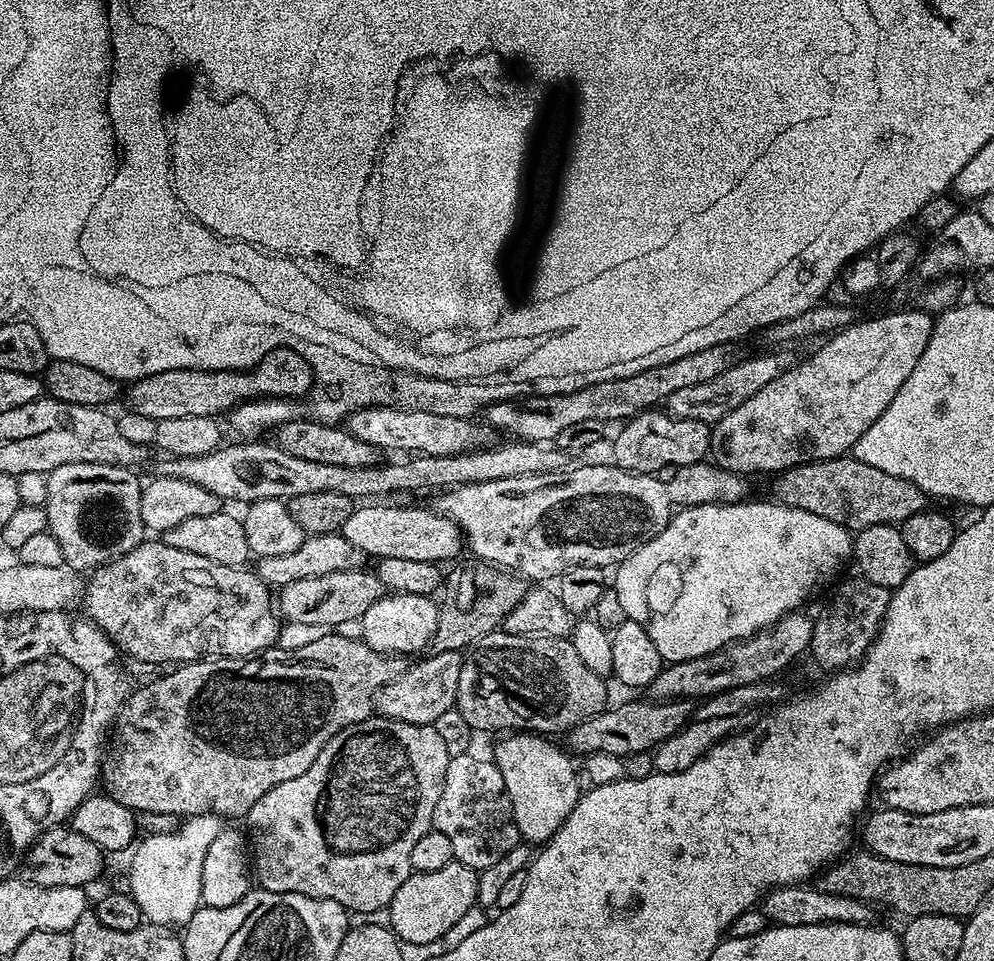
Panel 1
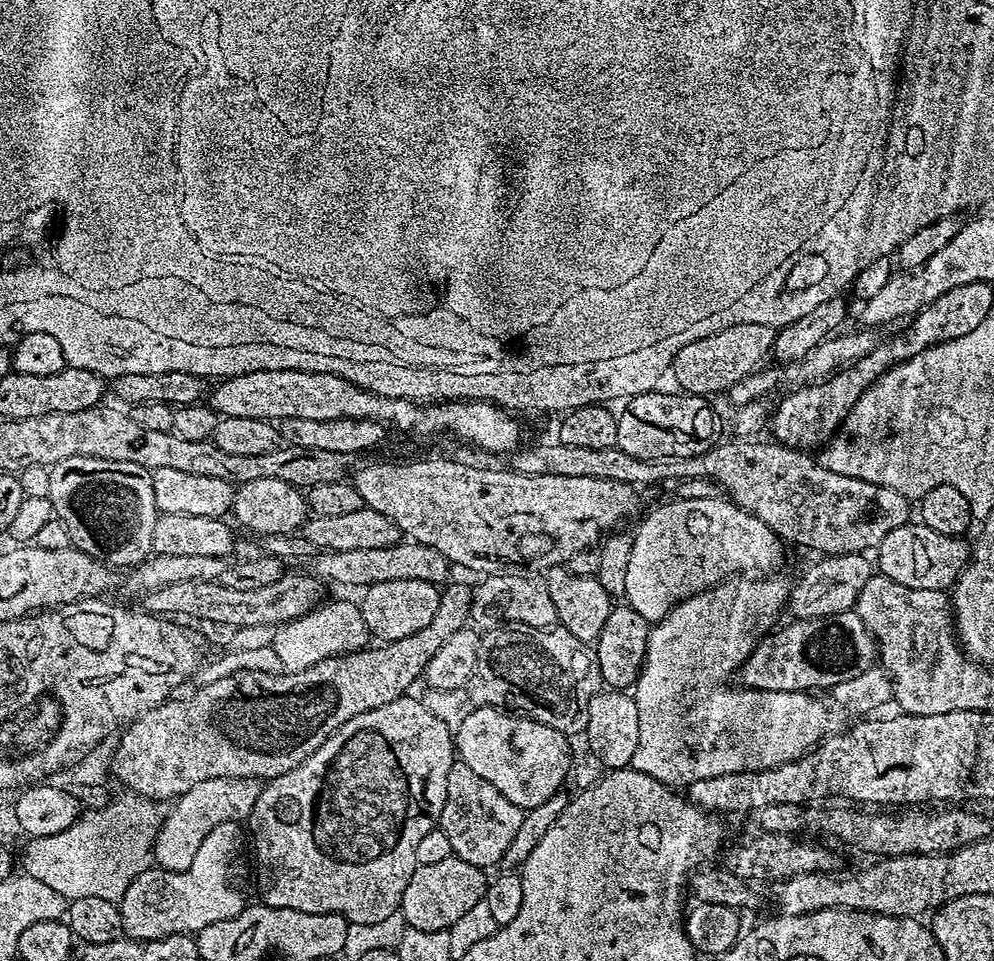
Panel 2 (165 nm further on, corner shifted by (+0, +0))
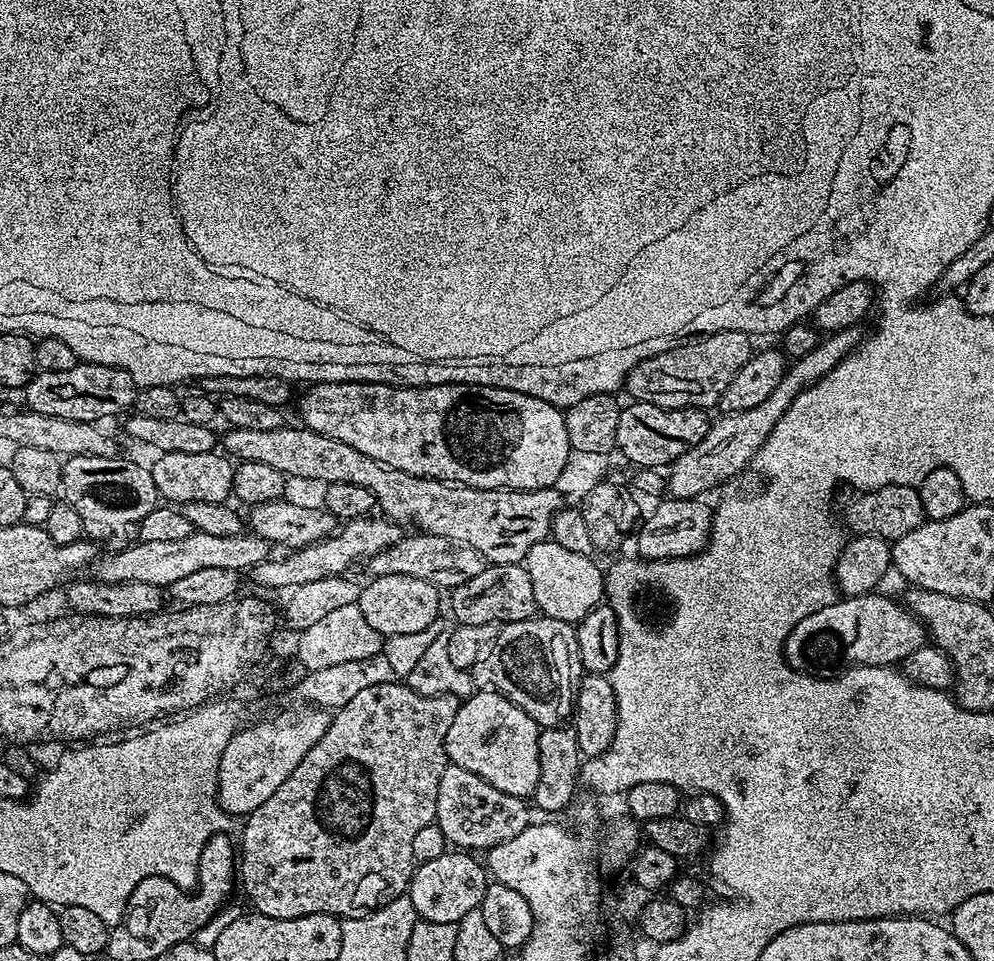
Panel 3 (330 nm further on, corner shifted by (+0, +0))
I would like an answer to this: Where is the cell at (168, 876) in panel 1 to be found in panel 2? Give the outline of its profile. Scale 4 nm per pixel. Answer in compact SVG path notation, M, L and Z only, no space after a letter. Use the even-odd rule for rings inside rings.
M210 778L206 782L198 782L198 786L190 786L183 796L171 805L172 813L163 817L156 832L156 843L152 845L151 855L155 863L171 872L181 872L194 862L194 854L198 854L198 846L202 846L202 838L214 830L222 822L247 821L254 810L254 802L258 802L261 781L227 780L226 778Z

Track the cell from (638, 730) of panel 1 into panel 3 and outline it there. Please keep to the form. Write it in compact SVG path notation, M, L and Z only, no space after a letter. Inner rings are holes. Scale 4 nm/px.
M879 591L864 593L861 596L845 596L837 598L830 606L822 606L822 610L814 610L814 614L806 614L798 626L790 630L784 640L784 660L804 676L813 676L816 680L834 678L847 668L862 666L900 666L914 650L925 647L926 629L915 614L898 599L879 596Z

